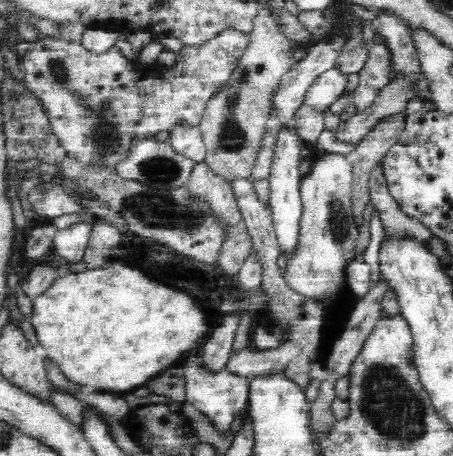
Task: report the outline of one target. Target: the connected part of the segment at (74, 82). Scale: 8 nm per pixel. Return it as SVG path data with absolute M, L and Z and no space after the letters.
M69 19L53 23L56 31L38 33L37 40L31 42L31 52L20 58L25 84L32 95L43 102L52 131L65 147L67 155L81 157L85 163L95 161L109 167L126 153L128 144L135 137L150 138L166 130L177 119L187 119L189 123L199 125L207 99L225 84L235 63L250 43L250 33L225 30L199 48L183 46L177 55L177 64L165 70L162 77L144 77L140 75L140 67L133 65L121 53L119 46L112 46L100 58L89 53L82 45L82 36L87 29L85 23Z

